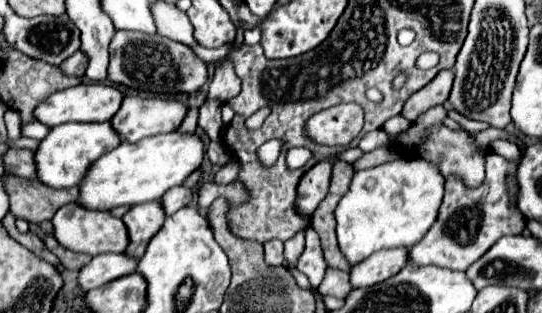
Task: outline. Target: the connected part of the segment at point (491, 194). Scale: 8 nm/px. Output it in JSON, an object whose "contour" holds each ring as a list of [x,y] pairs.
{"contour":[[[489,152],[485,158],[487,176],[485,182],[469,190],[461,184],[459,178],[449,178],[445,182],[445,198],[439,208],[435,224],[429,228],[425,238],[409,248],[409,262],[417,266],[441,266],[449,270],[467,270],[483,252],[487,252],[501,236],[521,234],[525,220],[519,210],[509,208],[509,196],[505,186],[505,176],[515,174],[519,162],[507,162],[503,156]]]}

